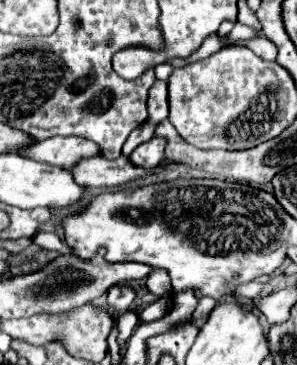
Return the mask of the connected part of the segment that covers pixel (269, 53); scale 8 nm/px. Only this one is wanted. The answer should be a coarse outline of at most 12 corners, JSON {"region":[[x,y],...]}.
{"region":[[266,37],[238,40],[250,47],[258,57],[274,61],[277,47]]}

